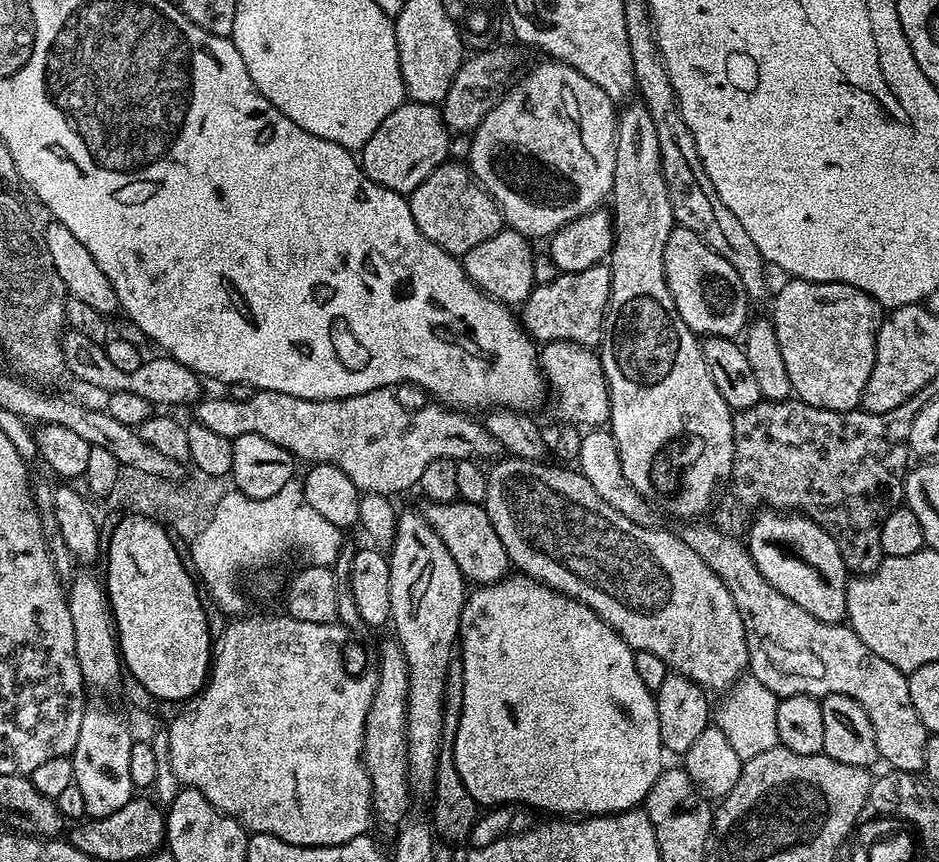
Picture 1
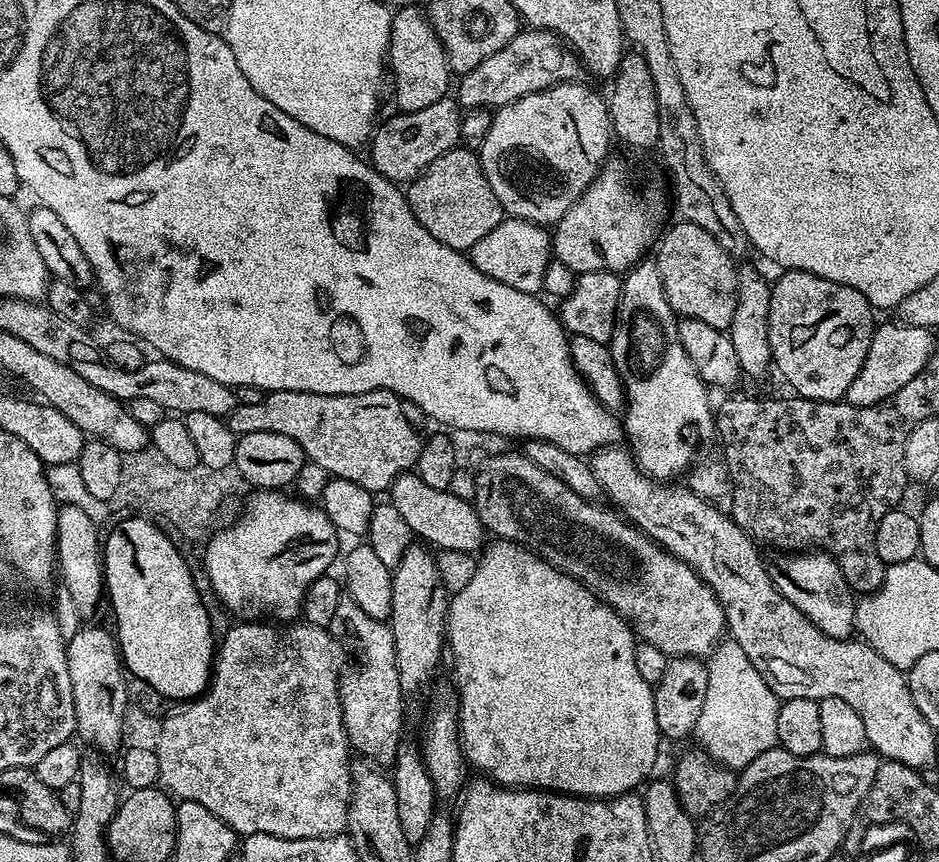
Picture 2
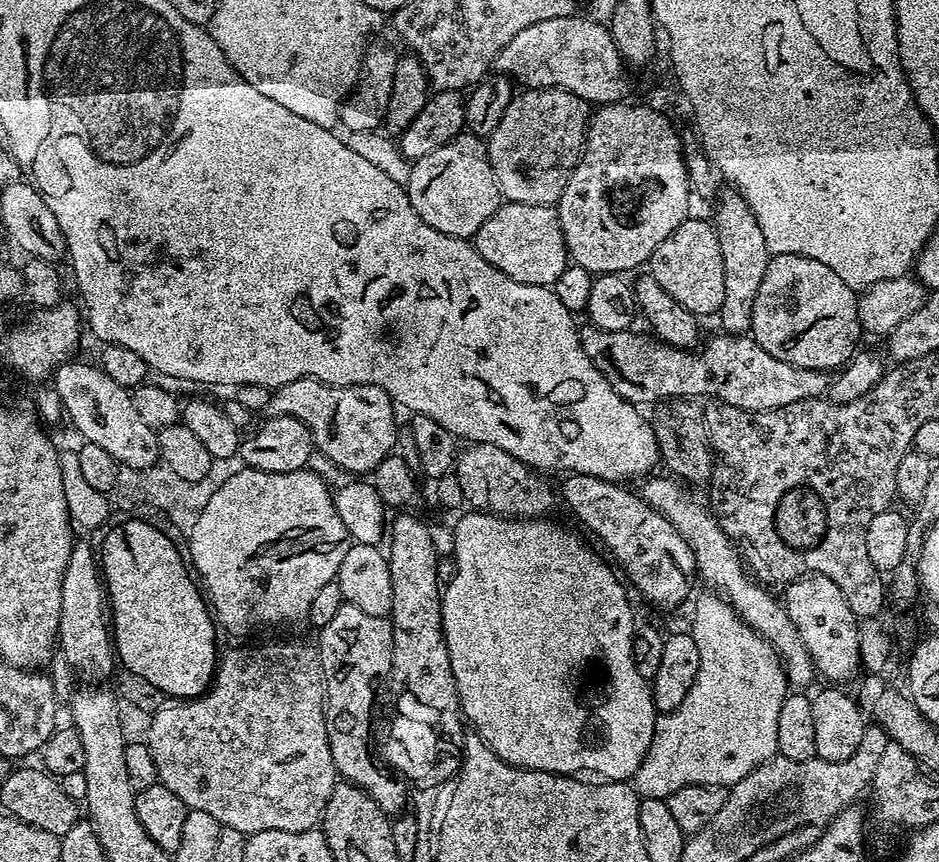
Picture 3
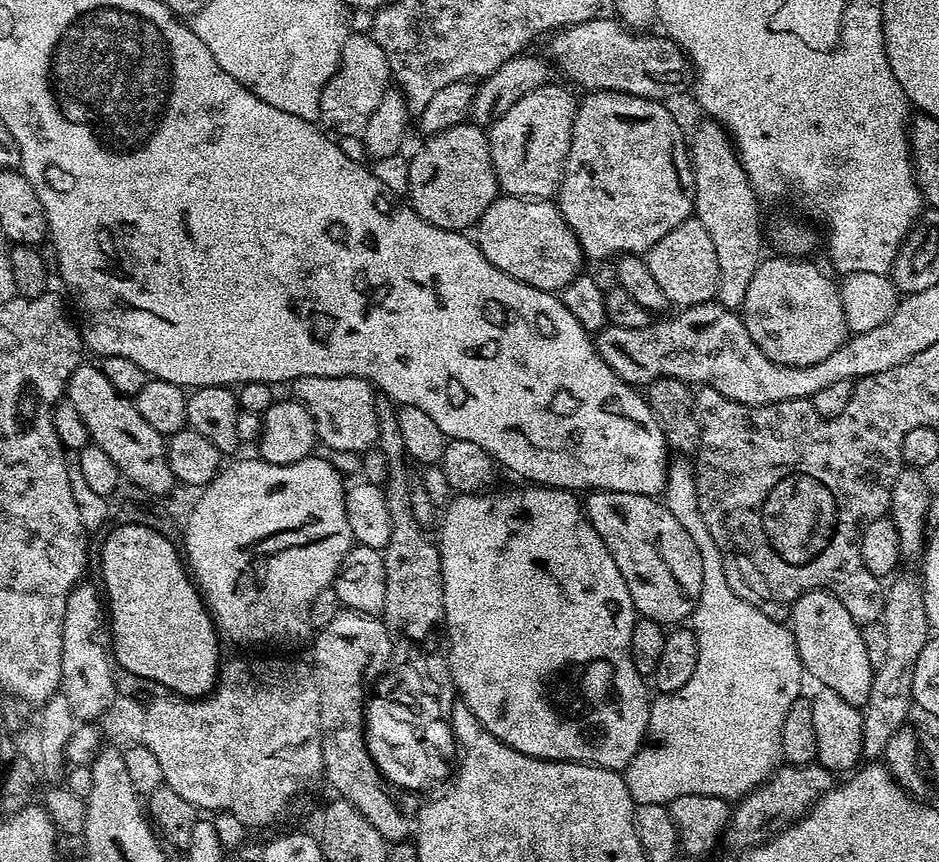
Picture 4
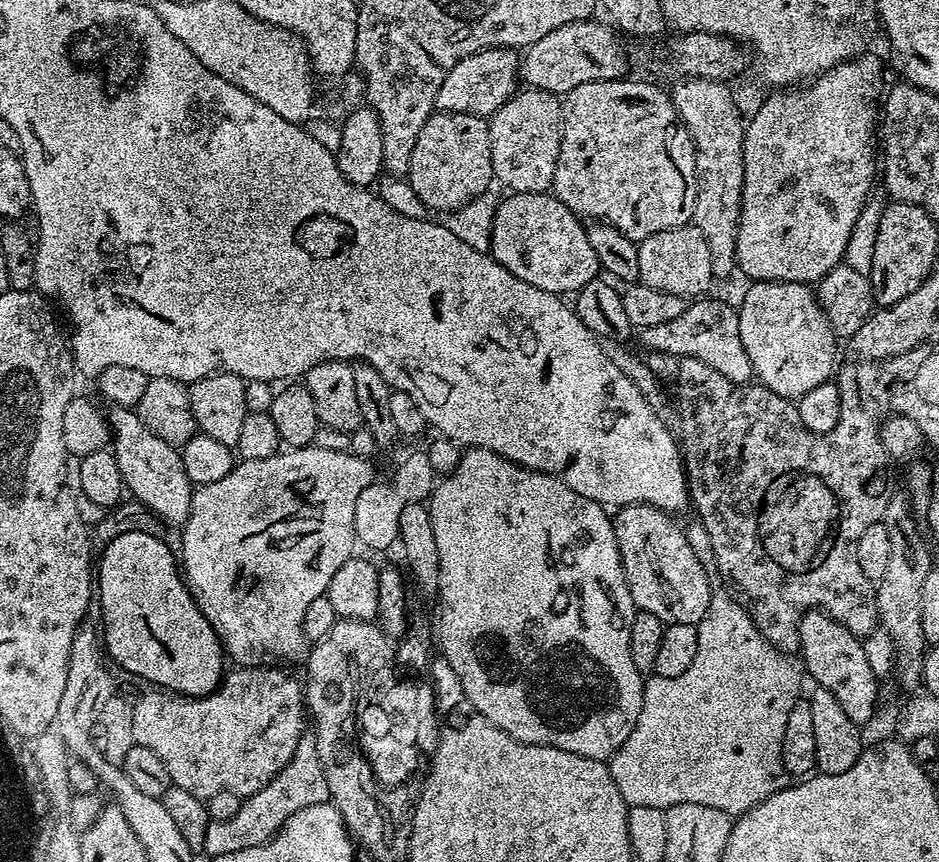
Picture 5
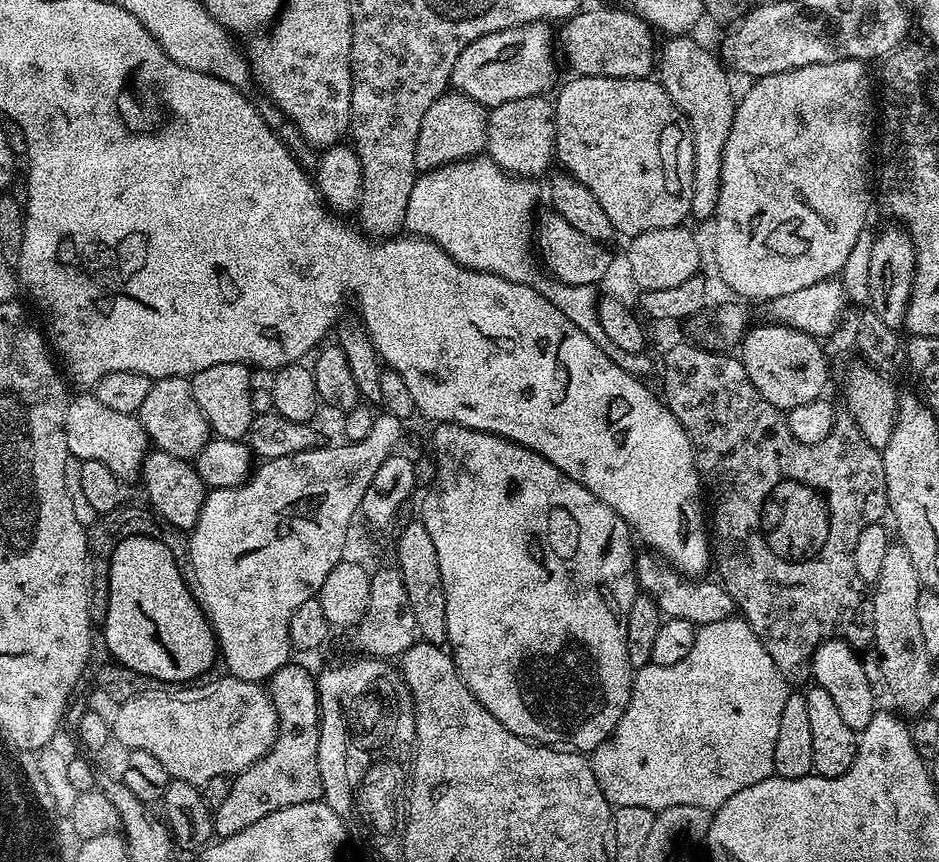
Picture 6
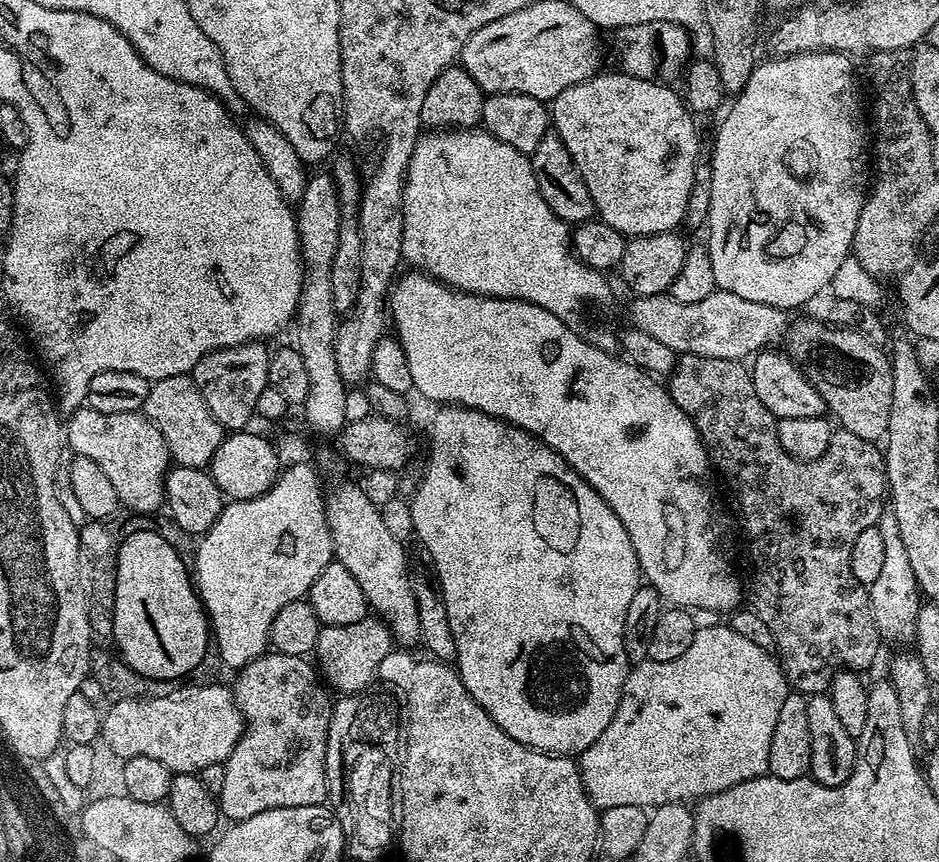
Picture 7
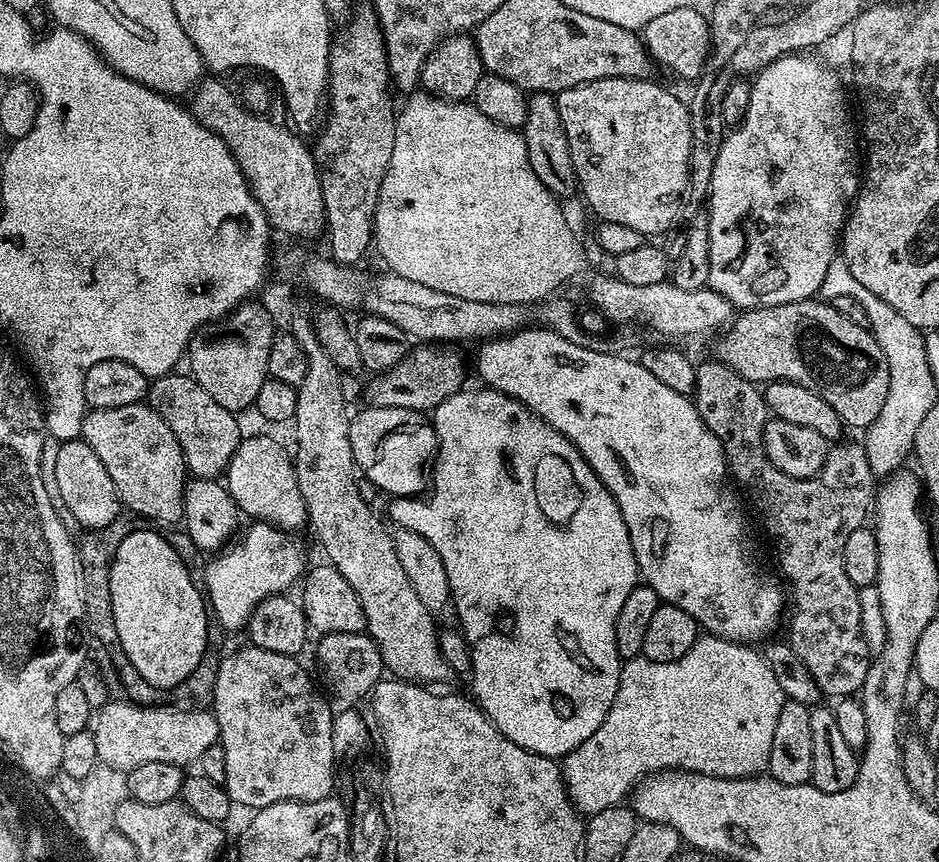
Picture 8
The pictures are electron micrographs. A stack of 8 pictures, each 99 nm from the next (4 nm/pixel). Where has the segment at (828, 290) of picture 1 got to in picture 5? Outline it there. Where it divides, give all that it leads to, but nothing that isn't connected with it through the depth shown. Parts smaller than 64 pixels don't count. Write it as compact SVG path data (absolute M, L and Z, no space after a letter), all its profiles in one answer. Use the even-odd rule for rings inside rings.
M757 280L747 286L738 303L738 334L742 334L742 350L750 358L755 379L793 402L814 386L829 383L837 371L838 337L815 291L806 284L781 280Z

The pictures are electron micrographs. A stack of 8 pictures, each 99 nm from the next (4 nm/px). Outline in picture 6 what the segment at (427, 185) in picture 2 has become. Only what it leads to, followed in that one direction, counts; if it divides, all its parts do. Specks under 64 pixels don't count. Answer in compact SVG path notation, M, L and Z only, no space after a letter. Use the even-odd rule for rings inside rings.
M455 90L444 92L436 99L434 106L426 110L422 118L422 126L418 129L418 146L414 150L414 162L421 173L431 172L444 164L452 164L456 160L469 160L472 156L481 155L488 146L488 114L489 109L478 102L466 98Z

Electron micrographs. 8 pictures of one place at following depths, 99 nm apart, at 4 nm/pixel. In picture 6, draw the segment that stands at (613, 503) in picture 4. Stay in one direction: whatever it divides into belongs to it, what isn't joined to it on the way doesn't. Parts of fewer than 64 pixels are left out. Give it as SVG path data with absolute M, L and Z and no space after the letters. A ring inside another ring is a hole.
M644 550L641 553L636 556L636 582L639 591L649 596L665 617L682 618L697 626L733 619L737 606L723 584L711 584L708 578L689 578L663 563L655 552Z

